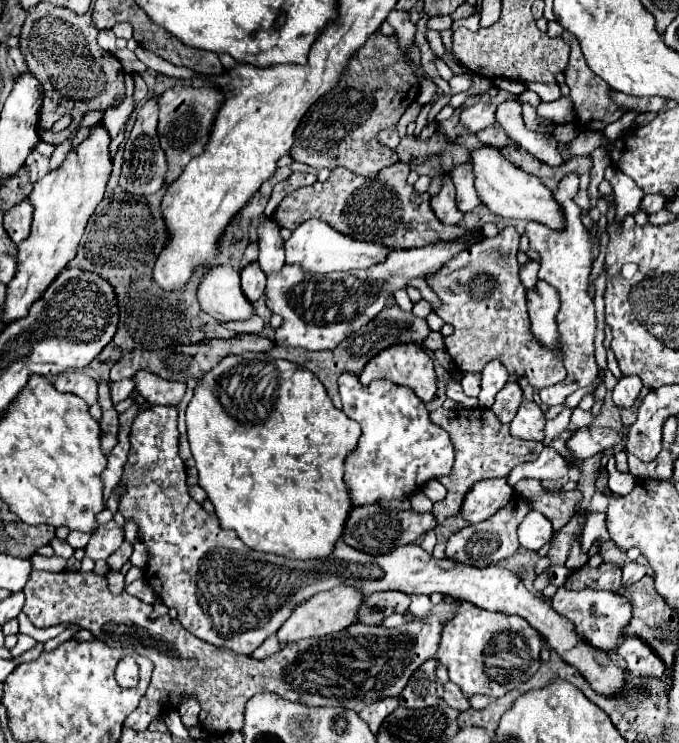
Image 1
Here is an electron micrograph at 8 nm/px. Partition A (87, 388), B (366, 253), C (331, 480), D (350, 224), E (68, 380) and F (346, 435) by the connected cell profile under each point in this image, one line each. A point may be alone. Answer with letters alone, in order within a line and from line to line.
A E
B
C F
D

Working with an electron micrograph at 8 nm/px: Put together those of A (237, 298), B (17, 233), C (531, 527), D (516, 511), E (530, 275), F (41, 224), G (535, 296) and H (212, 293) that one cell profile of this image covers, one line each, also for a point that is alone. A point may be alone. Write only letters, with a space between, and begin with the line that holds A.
A H
B
C
D
E
F
G

